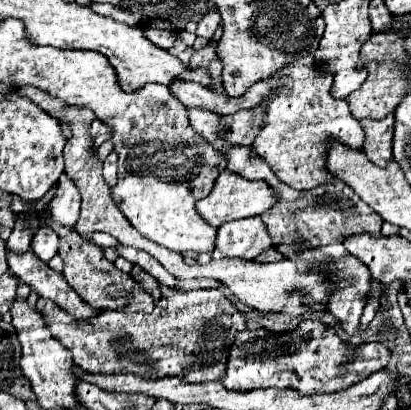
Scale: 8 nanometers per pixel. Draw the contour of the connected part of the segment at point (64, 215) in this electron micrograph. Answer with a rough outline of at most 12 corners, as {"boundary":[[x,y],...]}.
{"boundary":[[67,176],[57,182],[47,218],[75,228],[79,190]]}

